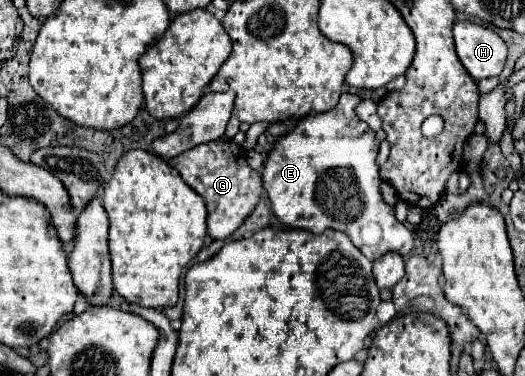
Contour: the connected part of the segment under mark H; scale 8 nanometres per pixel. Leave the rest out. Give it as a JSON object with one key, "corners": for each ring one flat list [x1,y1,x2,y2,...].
{"corners":[[457,21,453,33,457,55,475,81,495,77,503,71,507,45,493,29,469,21]]}

